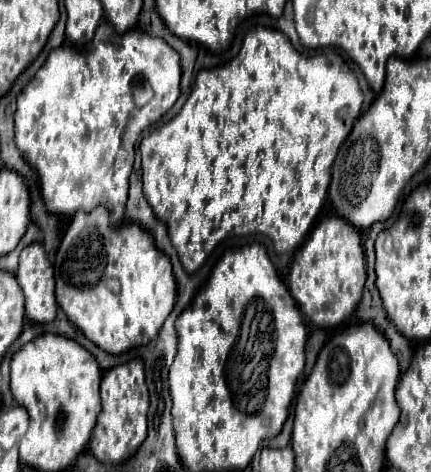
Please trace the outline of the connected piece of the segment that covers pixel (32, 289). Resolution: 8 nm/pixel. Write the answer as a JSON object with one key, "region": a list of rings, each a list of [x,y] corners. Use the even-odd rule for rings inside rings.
{"region":[[[40,243],[22,249],[16,279],[26,297],[26,317],[32,323],[54,321],[58,311],[54,297],[54,269]]]}

